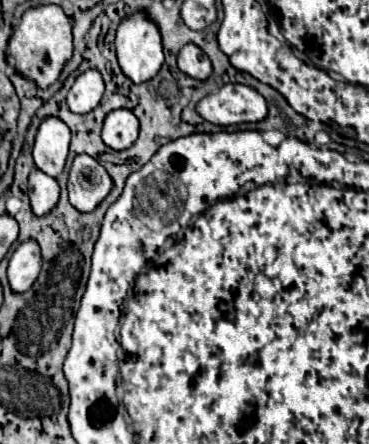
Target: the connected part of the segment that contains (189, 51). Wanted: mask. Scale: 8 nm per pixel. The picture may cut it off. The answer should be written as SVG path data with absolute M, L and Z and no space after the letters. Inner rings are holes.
M185 44L177 56L179 70L195 80L207 80L211 74L209 56L195 44Z

